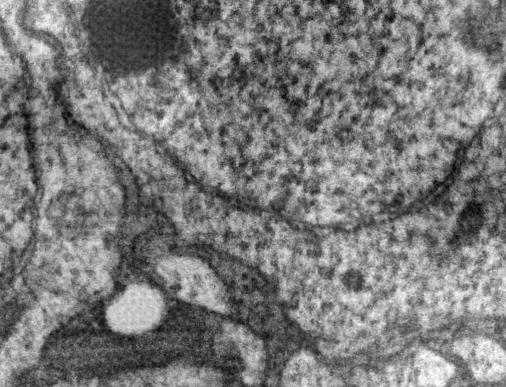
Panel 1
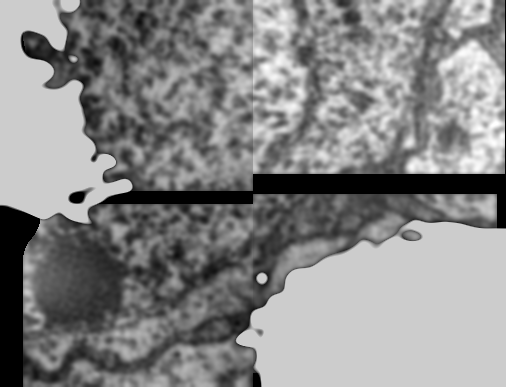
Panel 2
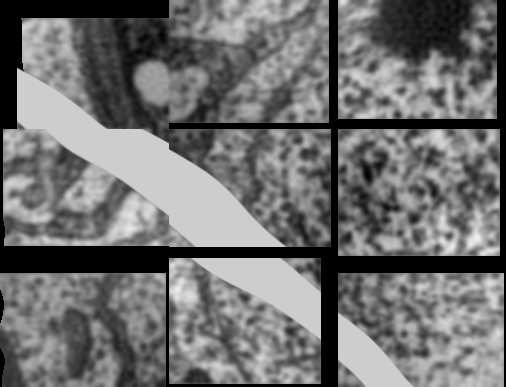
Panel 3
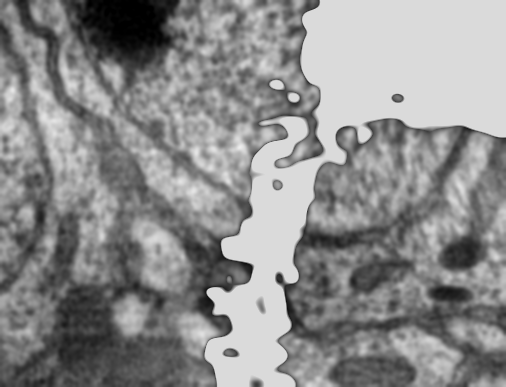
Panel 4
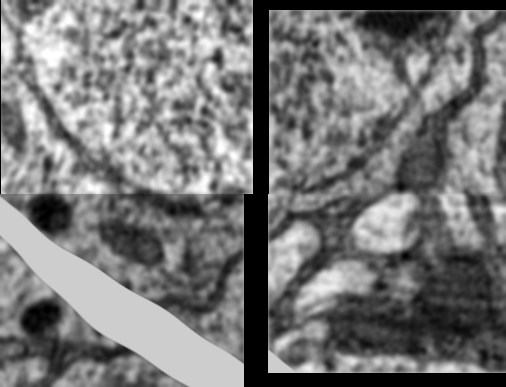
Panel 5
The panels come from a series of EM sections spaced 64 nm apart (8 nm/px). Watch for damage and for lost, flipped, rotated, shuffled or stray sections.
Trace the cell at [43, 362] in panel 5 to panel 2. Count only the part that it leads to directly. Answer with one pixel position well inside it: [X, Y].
[474, 6]

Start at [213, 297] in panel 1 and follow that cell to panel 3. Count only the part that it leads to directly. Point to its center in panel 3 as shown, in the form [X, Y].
[176, 97]

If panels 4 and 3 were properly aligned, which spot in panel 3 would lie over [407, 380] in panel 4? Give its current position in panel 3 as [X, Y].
[71, 373]

